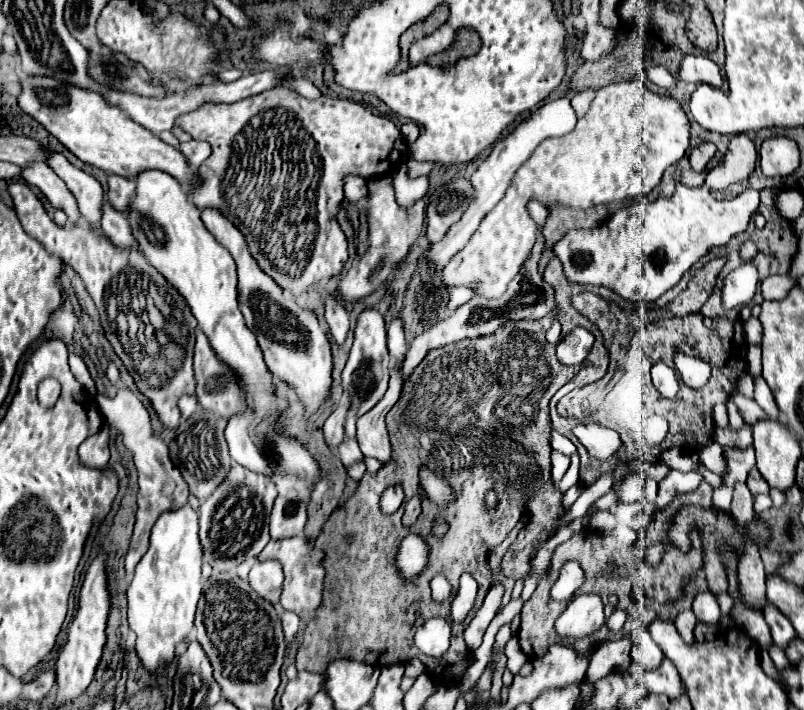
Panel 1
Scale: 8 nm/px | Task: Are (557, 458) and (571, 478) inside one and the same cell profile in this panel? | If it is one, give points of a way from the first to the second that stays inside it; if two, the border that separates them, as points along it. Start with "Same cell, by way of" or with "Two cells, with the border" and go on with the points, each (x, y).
Two cells, with the border (557, 485), (560, 483), (560, 480), (564, 477), (564, 474), (566, 474), (568, 468), (570, 467), (570, 457)

